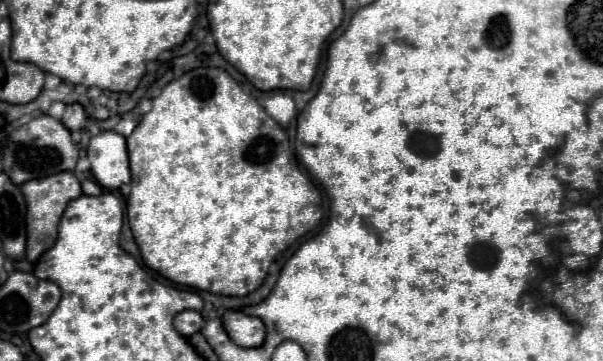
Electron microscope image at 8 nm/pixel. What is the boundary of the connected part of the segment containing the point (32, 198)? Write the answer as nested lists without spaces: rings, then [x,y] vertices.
[[[59,172],[53,176],[29,180],[21,186],[21,192],[27,202],[27,254],[25,258],[35,264],[41,258],[41,254],[47,252],[55,244],[57,226],[67,202],[73,198],[79,198],[83,192],[81,192],[81,182],[77,180],[73,172]]]

